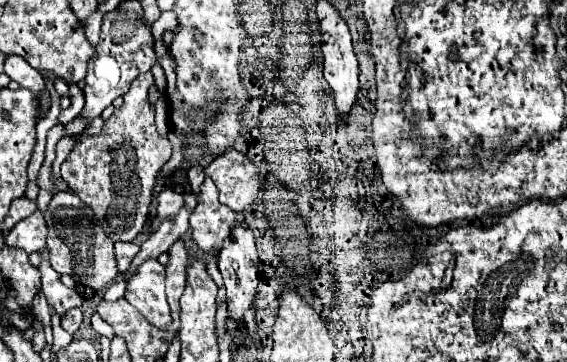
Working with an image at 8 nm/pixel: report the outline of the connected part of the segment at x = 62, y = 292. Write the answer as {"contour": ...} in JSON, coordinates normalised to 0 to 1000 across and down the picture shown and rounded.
{"contour":[[[83,685],[69,691],[69,702],[72,702],[69,751],[72,751],[72,773],[76,773],[76,812],[83,818],[86,845],[93,845],[104,867],[118,862],[122,851],[139,851],[150,823],[136,801],[118,796],[108,779],[108,762],[86,729],[86,691]]]}

